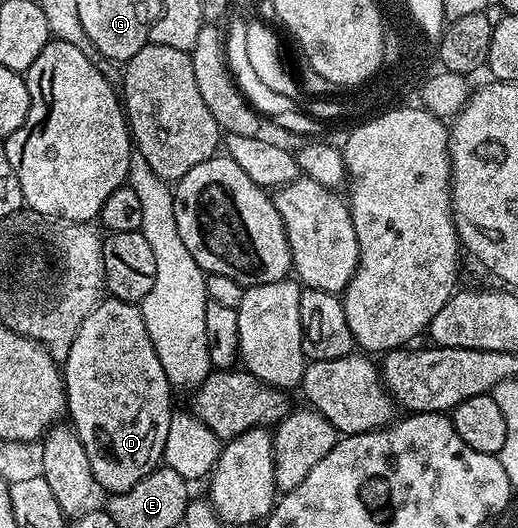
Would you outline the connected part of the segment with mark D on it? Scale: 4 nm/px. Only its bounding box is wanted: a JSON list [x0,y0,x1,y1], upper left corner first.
[61,297,173,494]

